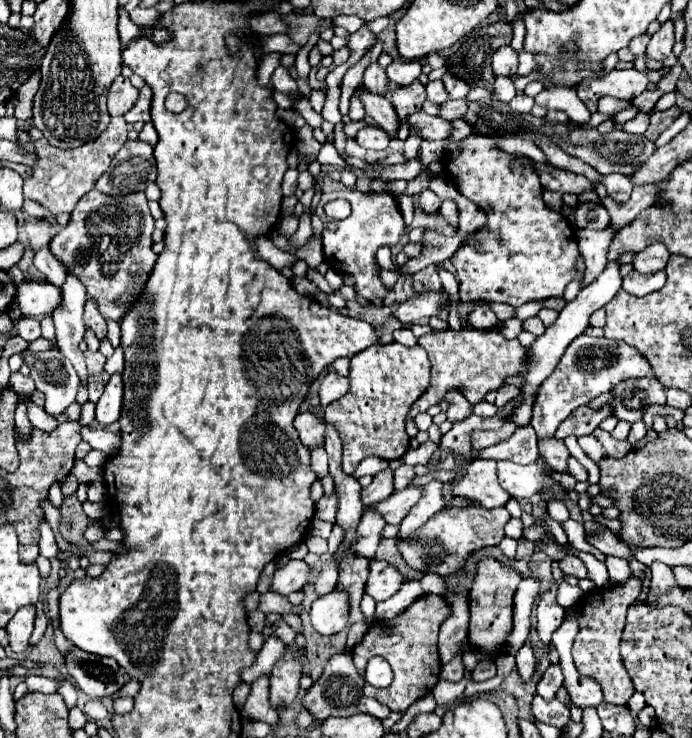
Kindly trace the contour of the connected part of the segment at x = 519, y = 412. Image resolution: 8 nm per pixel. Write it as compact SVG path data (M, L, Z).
M610 260L610 262L606 264L606 268L602 270L602 274L600 274L592 284L588 284L586 288L582 288L580 294L576 296L576 300L566 304L566 308L560 312L558 320L556 320L552 326L548 326L542 336L536 338L536 342L534 342L534 344L530 346L530 350L528 350L528 374L524 376L526 382L524 382L524 386L522 386L524 400L522 400L522 404L510 414L508 420L516 422L516 426L526 426L526 424L530 422L532 404L534 404L532 394L534 394L534 392L538 390L538 386L552 374L552 368L556 368L556 364L560 362L560 356L564 354L564 348L568 348L568 344L570 344L576 336L580 336L580 334L586 330L590 314L592 314L594 310L602 308L604 304L608 304L608 302L616 296L616 292L618 292L620 288L622 288L620 264L618 264L618 260Z

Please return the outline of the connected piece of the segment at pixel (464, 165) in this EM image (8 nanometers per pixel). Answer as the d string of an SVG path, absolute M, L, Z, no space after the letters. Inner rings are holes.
M472 134L470 138L462 140L462 150L454 158L454 168L450 170L452 160L448 160L446 170L452 178L454 186L460 194L476 202L484 212L488 214L488 222L484 224L480 232L470 236L464 242L464 248L460 248L452 256L452 264L456 268L456 276L460 282L460 300L472 302L472 300L488 300L488 302L504 302L512 306L522 306L530 300L546 300L550 296L562 296L564 288L574 280L576 274L576 260L580 258L574 228L572 224L556 210L548 208L542 200L542 186L536 176L536 172L528 166L514 164L512 154L506 154L496 148L496 144L490 138ZM472 244L478 244L480 248L490 246L492 250L466 250Z

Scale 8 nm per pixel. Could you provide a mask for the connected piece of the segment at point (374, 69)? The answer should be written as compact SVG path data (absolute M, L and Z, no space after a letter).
M370 64L364 72L364 84L370 92L376 92L380 96L386 96L390 92L390 86L388 86L388 76L386 72L378 66L378 64Z

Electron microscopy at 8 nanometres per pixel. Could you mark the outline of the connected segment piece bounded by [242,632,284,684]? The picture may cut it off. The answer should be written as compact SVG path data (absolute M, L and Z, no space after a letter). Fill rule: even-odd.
M274 632L270 634L270 638L266 640L264 648L258 652L258 658L256 658L256 664L242 670L242 680L246 684L252 684L256 678L260 676L270 676L274 664L284 656L284 642L280 638L274 636Z

